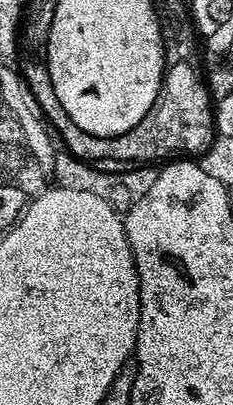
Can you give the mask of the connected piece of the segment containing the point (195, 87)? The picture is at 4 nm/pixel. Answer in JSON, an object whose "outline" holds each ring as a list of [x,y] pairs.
{"outline":[[[41,60],[30,61],[27,65],[25,62],[20,70],[32,95],[36,97],[36,103],[43,109],[44,118],[56,134],[57,140],[62,140],[67,151],[82,161],[158,163],[175,155],[202,155],[215,141],[214,110],[207,89],[207,78],[203,70],[198,70],[190,61],[174,61],[165,66],[162,89],[154,100],[154,106],[150,108],[148,115],[144,115],[144,119],[140,119],[140,123],[136,123],[136,127],[124,131],[119,137],[97,137],[76,127],[76,123],[68,119],[68,111],[64,111],[60,99],[56,99],[56,87],[52,87],[50,73]]]}

